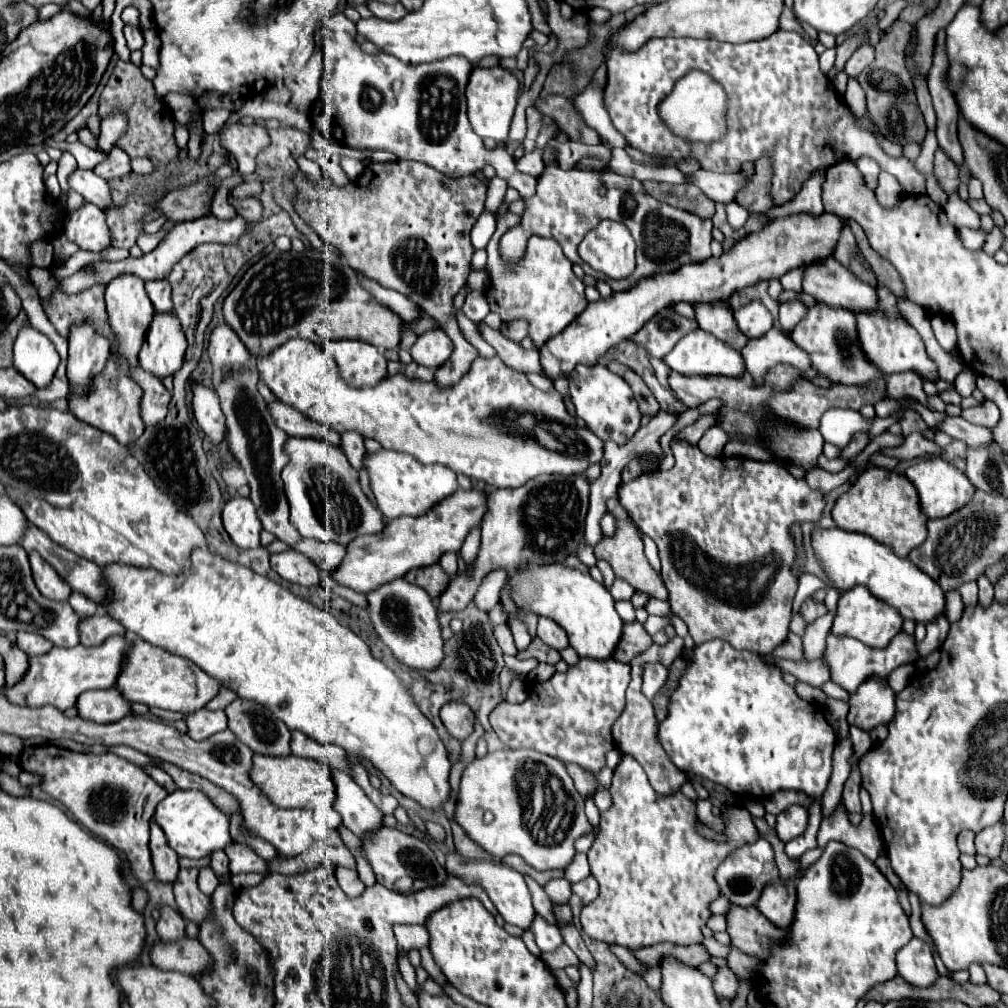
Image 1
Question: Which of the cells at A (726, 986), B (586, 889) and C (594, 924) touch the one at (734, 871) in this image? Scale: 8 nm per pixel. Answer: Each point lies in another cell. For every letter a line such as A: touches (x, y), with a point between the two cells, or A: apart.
A: apart
B: apart
C: touches (724, 859)

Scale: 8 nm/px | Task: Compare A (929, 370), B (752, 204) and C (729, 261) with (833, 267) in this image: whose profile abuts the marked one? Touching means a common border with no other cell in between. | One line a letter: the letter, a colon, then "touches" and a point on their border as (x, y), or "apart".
A: touches (875, 303)
B: apart
C: touches (818, 260)

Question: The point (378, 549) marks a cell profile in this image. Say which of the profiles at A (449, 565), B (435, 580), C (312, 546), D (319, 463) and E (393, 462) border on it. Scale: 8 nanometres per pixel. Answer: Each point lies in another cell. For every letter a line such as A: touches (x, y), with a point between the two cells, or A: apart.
A: touches (446, 552)
B: touches (420, 567)
C: touches (341, 563)
D: touches (368, 534)
E: touches (427, 511)

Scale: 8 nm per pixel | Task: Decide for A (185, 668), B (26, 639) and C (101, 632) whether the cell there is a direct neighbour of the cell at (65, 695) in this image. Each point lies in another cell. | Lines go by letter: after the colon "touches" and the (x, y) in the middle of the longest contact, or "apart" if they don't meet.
A: touches (124, 661)
B: touches (42, 654)
C: touches (103, 641)

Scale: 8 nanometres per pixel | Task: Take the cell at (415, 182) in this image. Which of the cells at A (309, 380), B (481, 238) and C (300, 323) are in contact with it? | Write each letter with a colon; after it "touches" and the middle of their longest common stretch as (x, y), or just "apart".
A: touches (459, 379)
B: touches (472, 228)
C: touches (339, 254)

